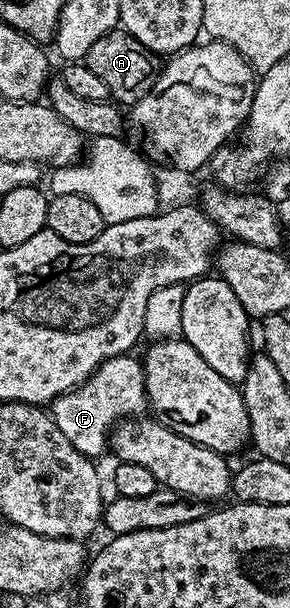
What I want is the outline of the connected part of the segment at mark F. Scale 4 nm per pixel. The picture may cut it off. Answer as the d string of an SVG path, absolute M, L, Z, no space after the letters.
M124 354L109 358L85 383L52 400L49 411L58 429L81 454L98 458L108 451L111 429L120 420L140 415L148 404L142 359L135 354Z

